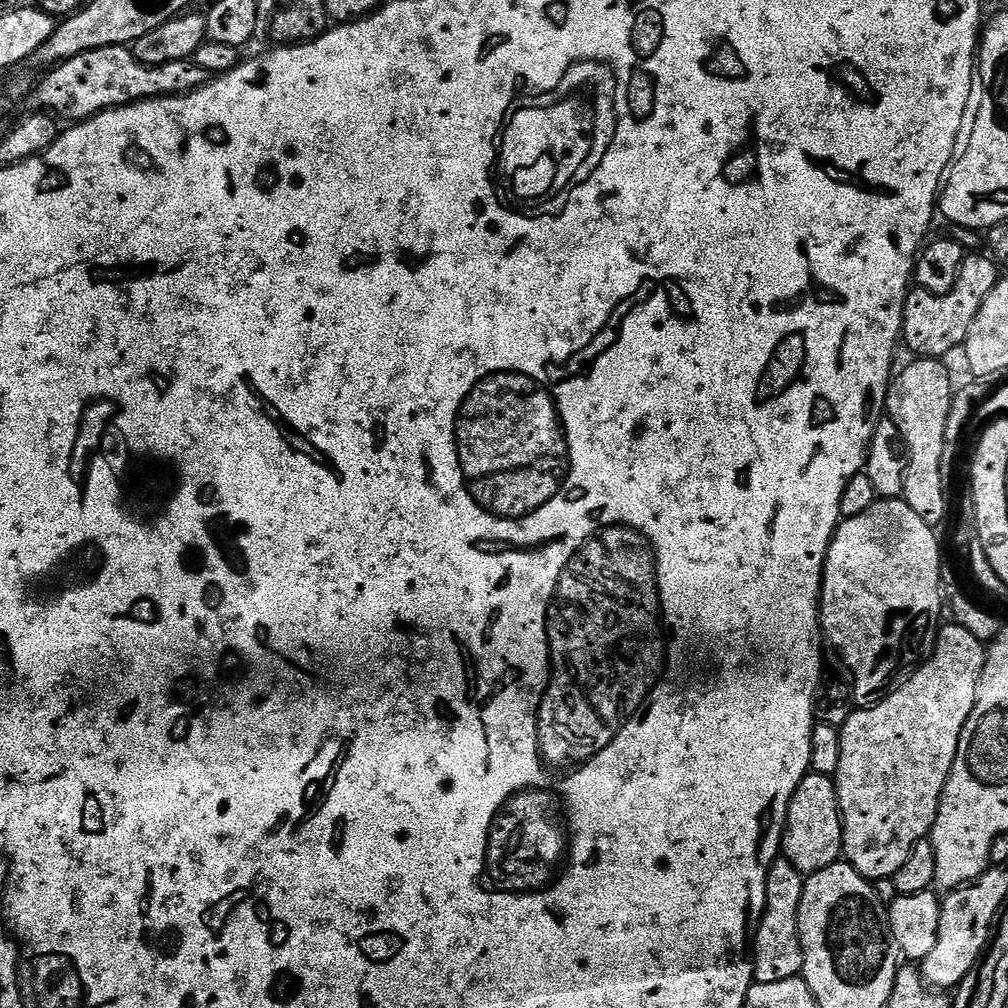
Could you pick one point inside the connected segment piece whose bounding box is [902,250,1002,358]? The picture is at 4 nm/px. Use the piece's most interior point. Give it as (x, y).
(934, 325)

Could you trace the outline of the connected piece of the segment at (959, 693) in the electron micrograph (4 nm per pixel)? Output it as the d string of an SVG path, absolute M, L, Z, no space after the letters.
M945 623L937 631L936 647L933 648L931 656L920 665L919 670L894 694L890 694L882 702L875 704L873 708L856 708L850 714L848 721L844 723L844 727L840 729L842 759L838 761L838 770L834 779L838 802L840 803L840 816L844 820L843 855L846 857L847 863L851 864L858 874L862 874L868 880L875 882L891 878L898 870L898 866L902 866L902 862L906 862L906 858L910 858L910 850L914 850L916 843L925 839L931 833L932 823L935 822L938 814L942 790L950 778L950 770L954 766L954 758L958 754L958 742L962 738L962 730L974 710L974 702L978 694L978 682L982 678L982 670L984 669L985 655L985 641L974 638L974 634L970 634L970 630L966 630L961 624Z

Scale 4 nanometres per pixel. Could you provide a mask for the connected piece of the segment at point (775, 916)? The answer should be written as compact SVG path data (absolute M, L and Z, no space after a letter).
M778 858L770 866L766 878L766 906L754 933L752 965L755 983L786 982L803 973L804 951L800 945L798 906L802 902L805 879L805 873L799 872L789 860Z

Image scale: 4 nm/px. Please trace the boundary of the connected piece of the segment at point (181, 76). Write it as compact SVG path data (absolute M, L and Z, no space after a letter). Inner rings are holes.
M122 44L86 50L86 54L78 54L56 65L45 76L48 77L37 86L36 93L32 96L35 107L61 121L72 120L68 122L90 120L99 112L125 108L140 100L185 96L188 92L201 88L210 79L209 72L202 70L195 59L166 62L162 66L146 66L134 58L131 47Z

